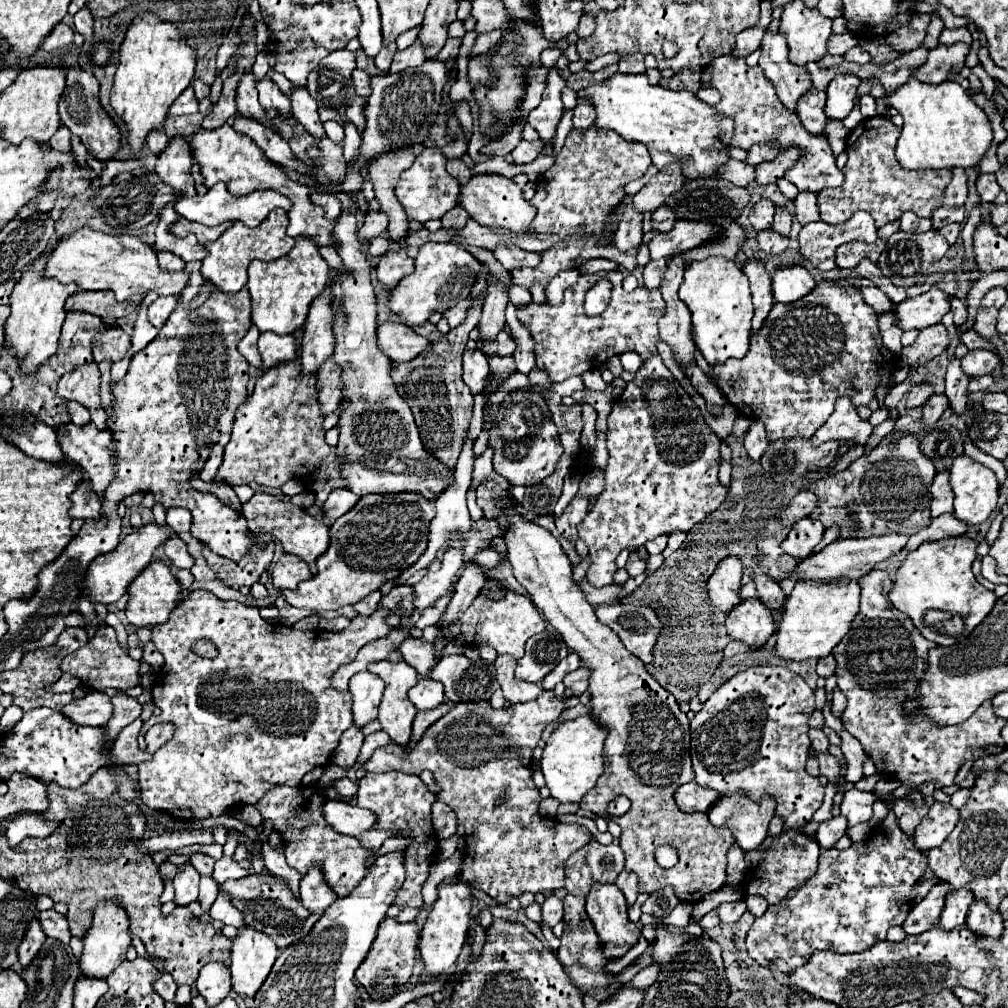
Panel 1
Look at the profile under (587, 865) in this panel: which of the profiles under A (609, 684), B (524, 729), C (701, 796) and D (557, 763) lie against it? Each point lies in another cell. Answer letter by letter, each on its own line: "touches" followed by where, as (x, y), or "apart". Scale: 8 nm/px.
A: touches (623, 853)
B: touches (569, 856)
C: apart
D: apart

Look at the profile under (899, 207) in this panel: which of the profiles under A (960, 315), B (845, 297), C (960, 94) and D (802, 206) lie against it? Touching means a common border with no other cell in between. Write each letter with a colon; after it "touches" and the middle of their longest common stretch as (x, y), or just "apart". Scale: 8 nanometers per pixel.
A: apart
B: apart
C: touches (908, 169)
D: touches (818, 207)

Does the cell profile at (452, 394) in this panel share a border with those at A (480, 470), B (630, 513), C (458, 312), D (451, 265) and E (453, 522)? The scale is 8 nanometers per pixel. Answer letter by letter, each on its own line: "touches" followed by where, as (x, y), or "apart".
A: apart
B: apart
C: touches (466, 313)
D: touches (476, 281)
E: touches (460, 451)

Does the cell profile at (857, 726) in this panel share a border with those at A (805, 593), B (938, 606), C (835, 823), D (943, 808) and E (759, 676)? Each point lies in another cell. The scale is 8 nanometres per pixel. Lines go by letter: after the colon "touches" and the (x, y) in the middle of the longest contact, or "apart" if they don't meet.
A: touches (853, 618)
B: touches (908, 616)
C: apart
D: apart
E: apart

